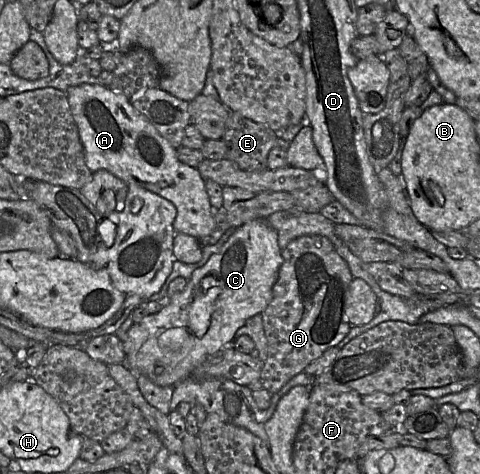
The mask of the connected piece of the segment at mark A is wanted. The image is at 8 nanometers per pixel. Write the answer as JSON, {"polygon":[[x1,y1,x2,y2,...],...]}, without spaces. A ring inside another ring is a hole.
{"polygon":[[98,84,73,86,66,94,84,148,85,163,92,172,107,170,126,185,137,184,170,201,177,211,173,222,176,233,201,239,213,231,215,221,205,179,197,168,178,159,176,148,133,107,127,96]]}

